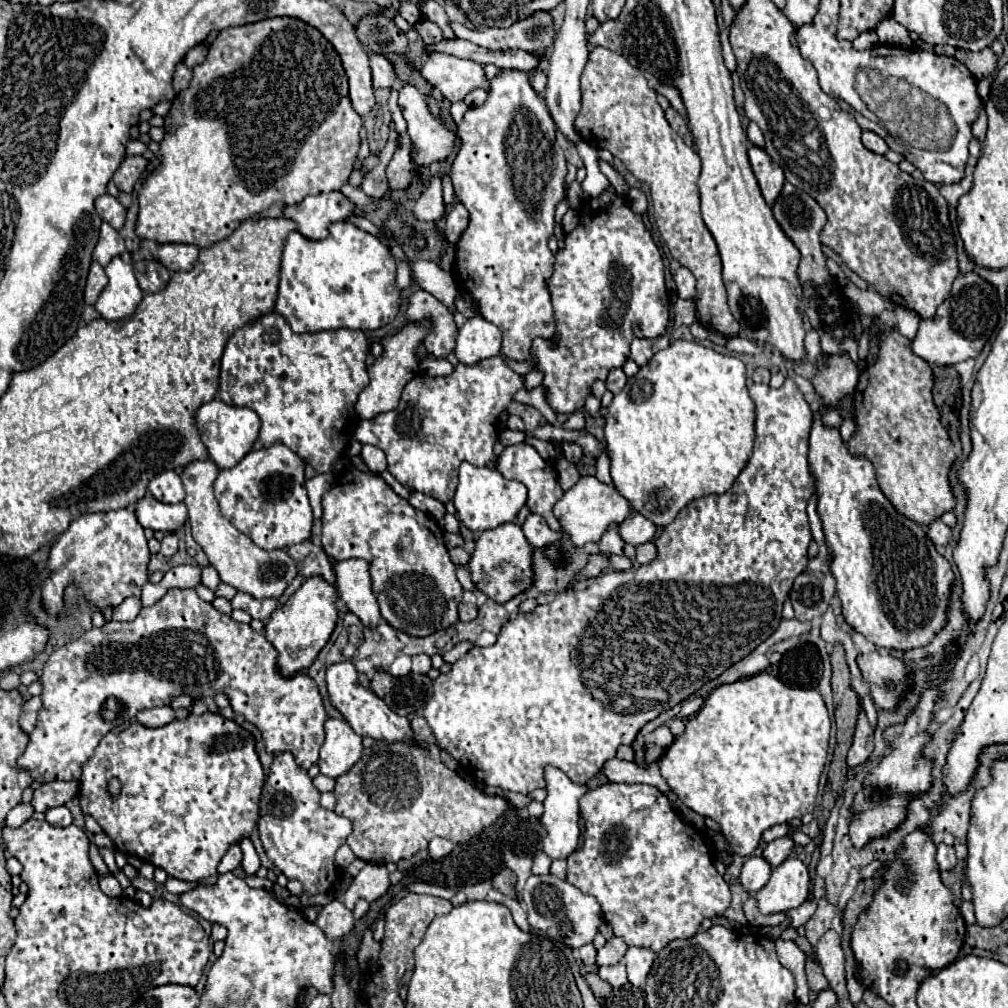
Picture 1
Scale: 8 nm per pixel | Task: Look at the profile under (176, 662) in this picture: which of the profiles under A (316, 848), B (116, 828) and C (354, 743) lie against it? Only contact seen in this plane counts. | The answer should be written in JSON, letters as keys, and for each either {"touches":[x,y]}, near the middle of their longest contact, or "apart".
{"A":{"touches":[294,758]},"B":{"touches":[93,752]},"C":{"touches":[323,741]}}

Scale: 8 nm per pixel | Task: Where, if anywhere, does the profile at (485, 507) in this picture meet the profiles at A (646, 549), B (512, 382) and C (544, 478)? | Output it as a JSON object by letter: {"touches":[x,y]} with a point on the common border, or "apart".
{"A":"apart","B":{"touches":[458,473]},"C":{"touches":[513,479]}}

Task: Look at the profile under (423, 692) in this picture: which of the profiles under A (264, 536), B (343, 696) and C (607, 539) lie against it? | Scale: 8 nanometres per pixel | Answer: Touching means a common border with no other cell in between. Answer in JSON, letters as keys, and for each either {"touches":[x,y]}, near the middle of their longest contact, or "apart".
{"A":"apart","B":{"touches":[387,704]},"C":"apart"}

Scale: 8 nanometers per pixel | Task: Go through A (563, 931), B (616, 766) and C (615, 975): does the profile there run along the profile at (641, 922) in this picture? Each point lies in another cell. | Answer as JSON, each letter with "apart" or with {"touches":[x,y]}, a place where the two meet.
{"A":{"touches":[588,894]},"B":{"touches":[640,783]},"C":"apart"}

